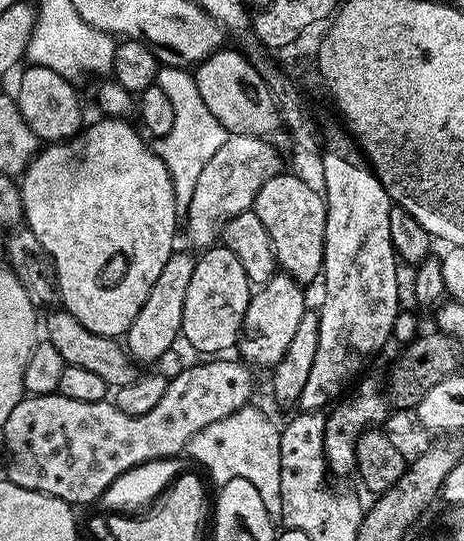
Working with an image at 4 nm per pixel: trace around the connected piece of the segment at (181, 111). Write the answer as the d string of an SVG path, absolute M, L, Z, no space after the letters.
M192 78L176 81L172 95L176 106L176 126L168 135L157 137L153 149L172 178L176 210L184 214L192 202L192 193L196 190L196 181L200 179L204 166L208 166L212 154L224 146L228 133L220 122L216 122L213 114L208 114L208 106L204 106L204 98L200 98L200 90L196 90L196 82Z

